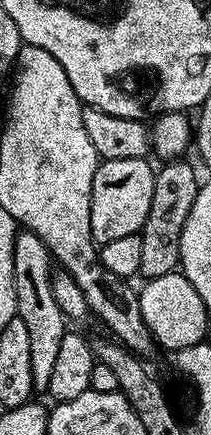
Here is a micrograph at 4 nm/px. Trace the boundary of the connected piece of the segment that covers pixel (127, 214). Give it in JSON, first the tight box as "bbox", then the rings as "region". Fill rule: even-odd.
{"bbox":[91,159,155,244],"region":[[[105,159],[100,162],[91,190],[91,238],[96,244],[142,232],[155,192],[155,171],[149,164],[147,159]]]}

